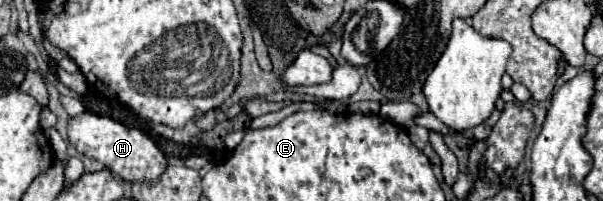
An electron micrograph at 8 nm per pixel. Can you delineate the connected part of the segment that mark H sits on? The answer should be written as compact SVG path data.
M82 113L72 117L68 121L68 141L78 153L100 161L106 169L130 183L154 185L154 181L158 181L158 177L162 177L168 167L166 155L142 129L126 127L124 123L114 121L110 117L100 117L94 113Z

